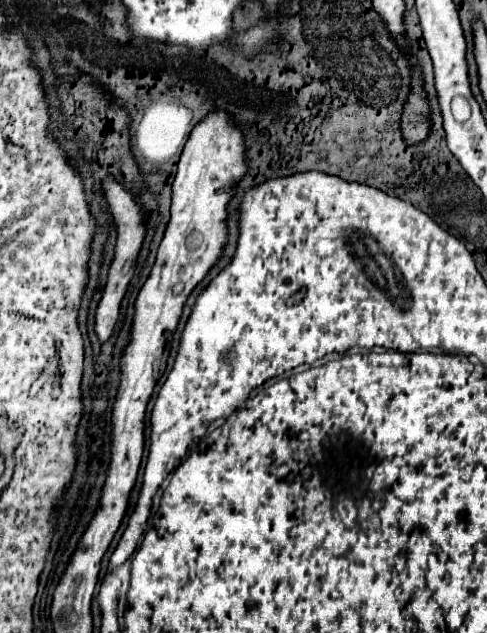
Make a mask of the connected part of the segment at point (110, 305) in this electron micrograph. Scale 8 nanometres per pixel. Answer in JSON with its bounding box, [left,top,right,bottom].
[94,175,146,341]

